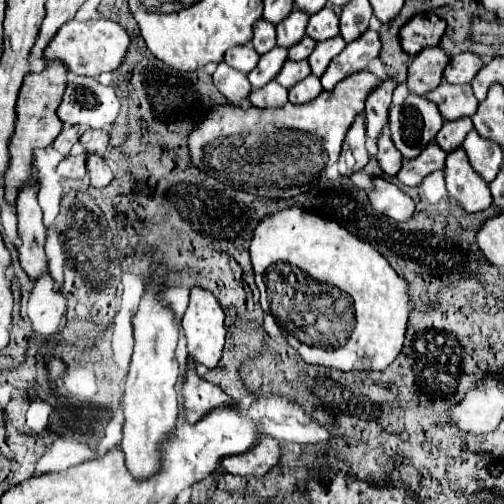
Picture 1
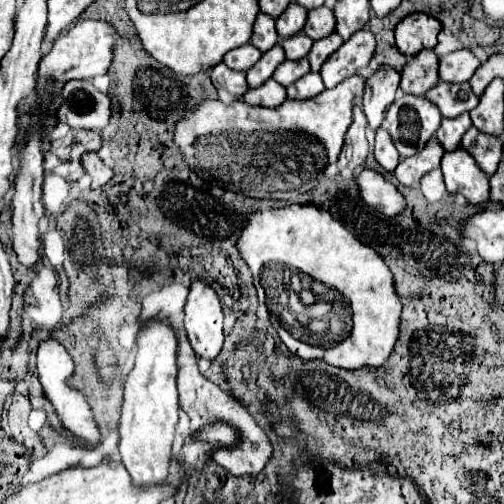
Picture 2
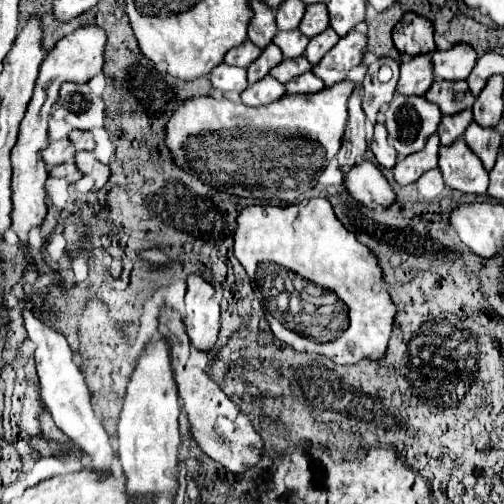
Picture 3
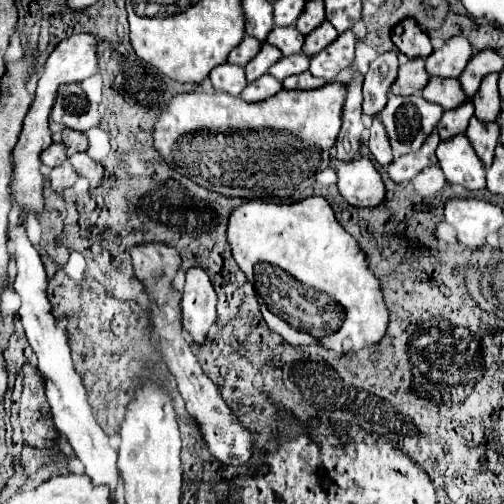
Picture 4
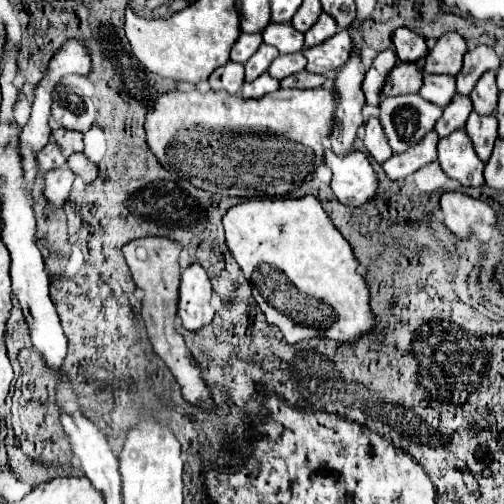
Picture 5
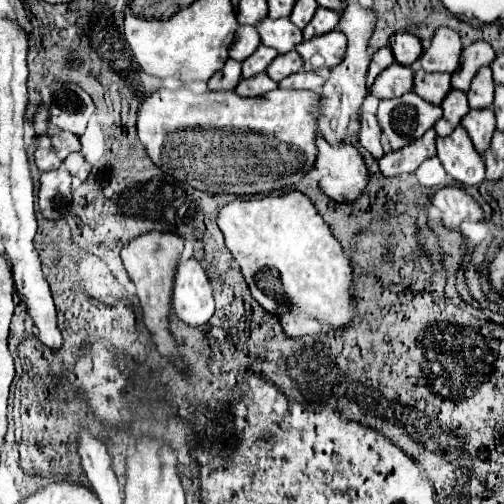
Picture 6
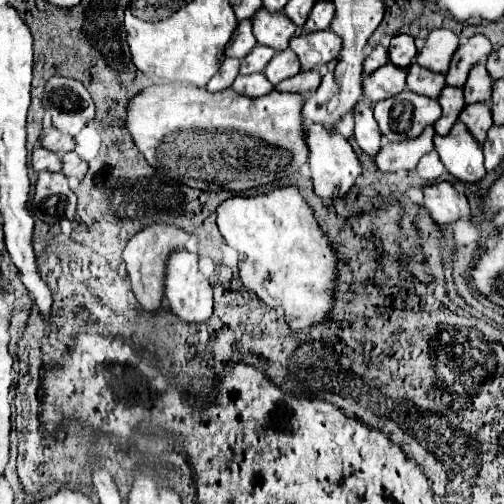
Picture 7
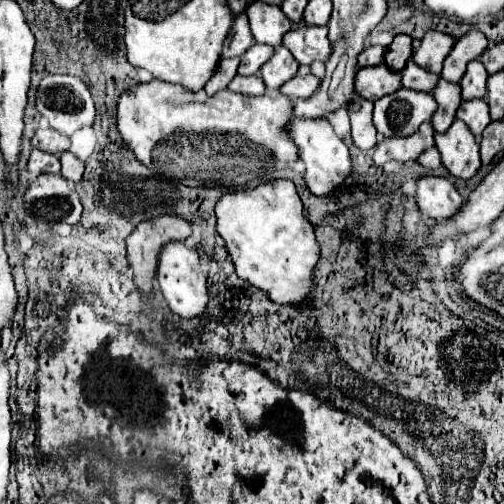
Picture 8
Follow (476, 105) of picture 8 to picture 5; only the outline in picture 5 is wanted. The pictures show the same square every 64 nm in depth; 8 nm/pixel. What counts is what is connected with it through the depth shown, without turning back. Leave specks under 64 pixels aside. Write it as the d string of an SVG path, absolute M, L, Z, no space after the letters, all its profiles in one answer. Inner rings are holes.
M472 112L464 130L474 144L474 150L478 154L478 158L482 162L488 162L488 158L492 154L492 146L498 138L496 116L476 116L476 112Z

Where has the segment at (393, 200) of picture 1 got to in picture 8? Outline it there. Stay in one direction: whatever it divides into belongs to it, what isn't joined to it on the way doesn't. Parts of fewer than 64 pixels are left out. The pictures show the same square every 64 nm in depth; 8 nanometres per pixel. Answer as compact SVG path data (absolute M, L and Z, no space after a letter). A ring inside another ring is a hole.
M294 118L292 124L288 126L288 132L296 142L296 146L300 148L300 158L306 164L306 182L312 194L328 196L352 174L352 160L350 160L348 146L342 142L340 136L336 136L328 120Z

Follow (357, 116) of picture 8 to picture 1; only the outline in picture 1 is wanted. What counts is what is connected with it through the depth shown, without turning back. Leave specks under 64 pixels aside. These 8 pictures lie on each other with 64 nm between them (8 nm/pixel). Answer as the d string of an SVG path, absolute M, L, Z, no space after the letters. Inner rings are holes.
M382 134L378 140L378 162L380 168L390 176L396 176L402 168L402 156L400 152L396 152L396 146L392 144L388 134Z

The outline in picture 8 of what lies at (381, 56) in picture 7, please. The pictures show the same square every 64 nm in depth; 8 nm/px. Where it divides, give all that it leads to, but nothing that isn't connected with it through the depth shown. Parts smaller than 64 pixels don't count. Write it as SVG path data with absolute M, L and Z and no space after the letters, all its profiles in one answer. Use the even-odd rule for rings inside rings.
M370 46L366 48L360 56L358 56L358 64L360 68L368 68L368 66L378 66L384 62L384 48L382 46Z

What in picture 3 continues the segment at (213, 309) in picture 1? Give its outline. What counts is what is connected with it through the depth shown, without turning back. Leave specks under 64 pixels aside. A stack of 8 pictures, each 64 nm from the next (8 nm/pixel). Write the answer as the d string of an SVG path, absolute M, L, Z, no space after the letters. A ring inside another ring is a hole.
M200 274L188 278L184 326L196 350L210 352L216 346L220 332L220 302L214 288Z

